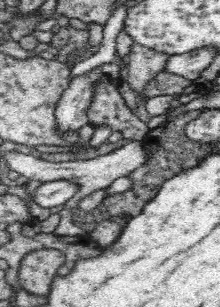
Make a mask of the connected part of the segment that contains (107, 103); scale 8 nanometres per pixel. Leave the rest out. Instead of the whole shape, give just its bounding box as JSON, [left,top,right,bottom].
[87,78,148,141]

